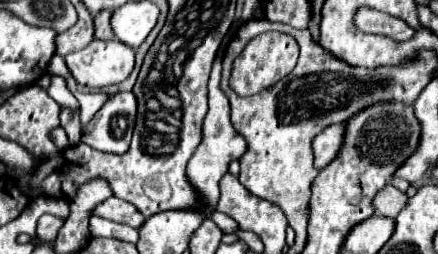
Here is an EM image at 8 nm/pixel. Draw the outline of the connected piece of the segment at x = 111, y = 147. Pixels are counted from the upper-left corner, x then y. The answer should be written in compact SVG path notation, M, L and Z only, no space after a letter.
M117 93L95 115L93 127L83 127L81 141L105 153L125 153L131 145L137 99L133 93Z

